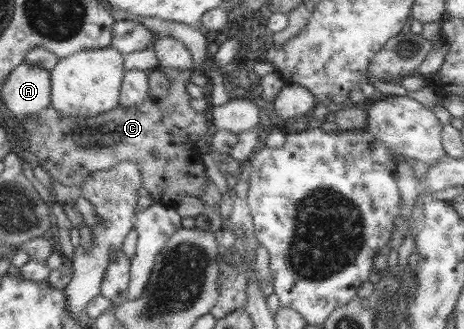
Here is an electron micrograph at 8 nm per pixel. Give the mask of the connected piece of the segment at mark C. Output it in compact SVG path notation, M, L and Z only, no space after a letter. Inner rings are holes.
M157 67L153 70L153 72L148 75L149 78L149 95L148 99L141 103L140 106L121 106L118 104L117 107L103 112L98 116L75 116L71 118L71 116L63 116L61 112L57 112L53 106L47 107L41 112L37 112L37 114L29 114L29 116L25 116L25 121L21 121L24 125L25 131L28 133L29 140L29 150L27 155L31 158L33 163L41 166L45 171L47 171L48 175L51 176L54 181L58 181L61 184L79 187L79 185L83 184L83 180L85 180L85 176L89 176L89 174L96 172L97 170L105 170L109 168L113 168L115 164L125 161L131 160L137 164L139 164L139 168L141 168L141 177L143 177L143 185L141 187L145 187L149 192L149 196L155 202L161 202L168 206L176 206L179 201L183 201L185 197L201 197L203 193L205 193L205 189L207 189L207 185L209 185L209 177L205 174L205 165L202 162L202 153L199 151L197 147L197 142L201 140L210 125L209 120L206 119L206 112L199 112L189 104L190 96L187 94L186 85L190 81L192 71L189 69L173 69L173 68L164 68Z

